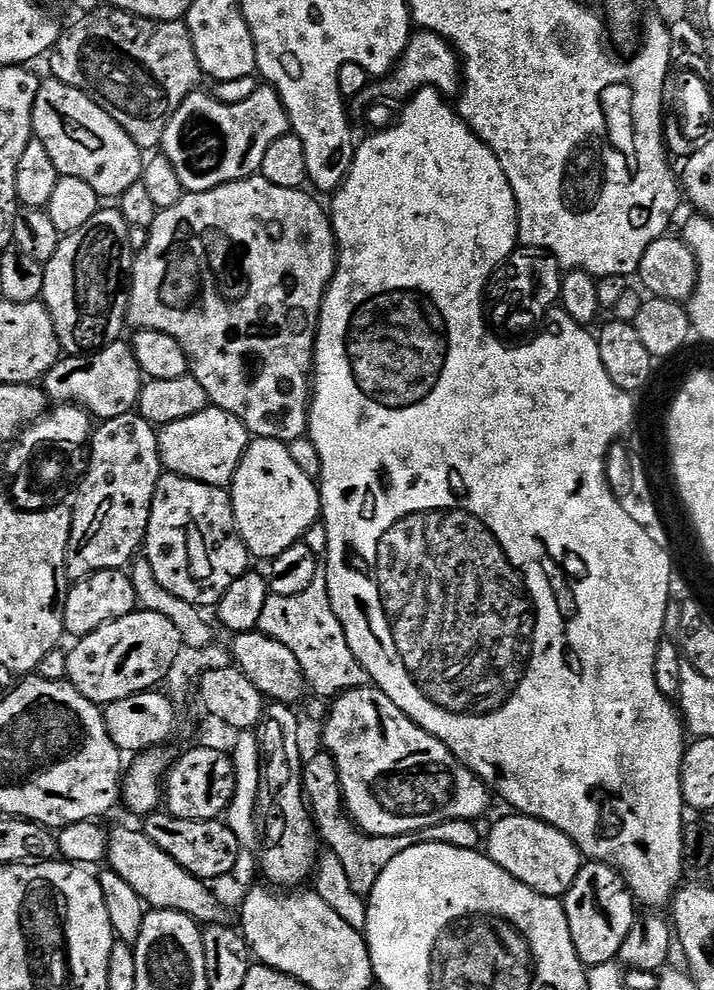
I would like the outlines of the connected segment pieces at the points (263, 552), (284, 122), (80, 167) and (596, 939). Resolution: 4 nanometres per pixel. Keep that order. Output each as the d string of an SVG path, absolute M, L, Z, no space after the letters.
M253 439L230 485L236 529L249 553L263 562L271 562L290 546L301 543L312 523L321 519L320 490L290 458L283 440Z
M259 87L253 92L251 89L242 102L233 105L223 104L207 91L204 93L204 90L197 90L189 94L182 106L178 106L164 131L162 154L170 162L170 166L174 166L185 193L214 190L218 186L257 175L262 166L262 158L266 158L266 150L270 150L270 146L278 142L278 138L289 135L290 125L282 106L282 98L278 98L273 88Z
M55 78L41 83L32 111L32 130L35 139L46 146L61 176L82 178L102 198L119 198L130 186L141 183L145 153L102 106L74 86L66 86Z
M585 863L578 878L574 878L574 886L570 886L568 893L562 897L562 903L566 922L570 924L574 950L578 950L582 963L588 968L613 963L619 957L622 942L626 942L626 934L630 934L638 919L638 905L619 872L608 864Z

